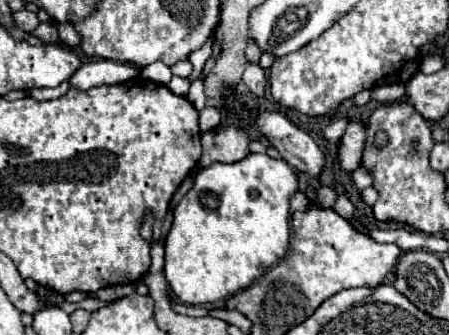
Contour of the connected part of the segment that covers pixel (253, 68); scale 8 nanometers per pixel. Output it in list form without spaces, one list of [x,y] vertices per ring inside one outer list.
[[[247,62],[245,64],[245,72],[243,72],[243,84],[249,88],[249,92],[253,92],[255,96],[263,96],[265,92],[265,70],[259,66],[259,62]]]

